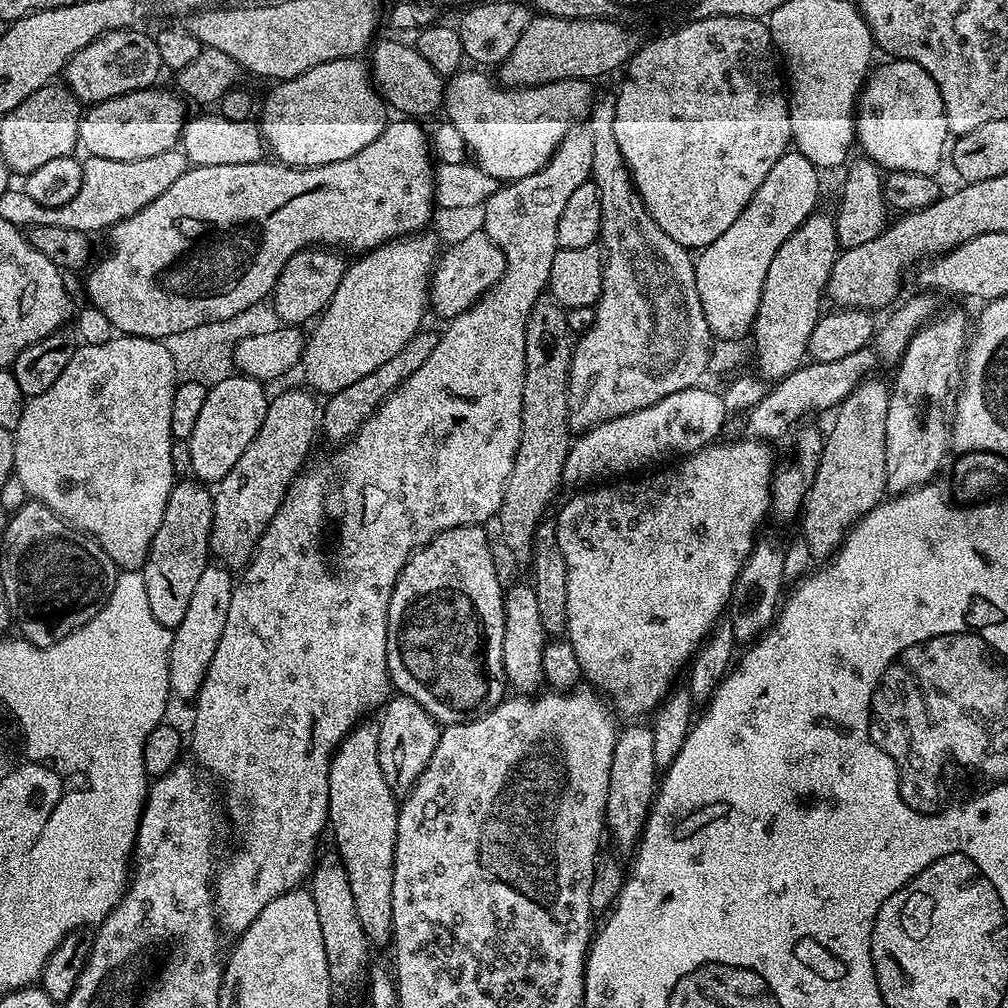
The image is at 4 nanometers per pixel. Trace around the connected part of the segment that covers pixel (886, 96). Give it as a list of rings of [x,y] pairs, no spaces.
[[[895,58],[887,62],[889,64],[882,65],[880,69],[877,67],[865,80],[864,87],[860,89],[860,99],[856,101],[855,115],[858,148],[861,148],[874,163],[881,164],[876,166],[888,172],[913,172],[936,176],[939,173],[940,163],[943,160],[945,163],[946,145],[950,140],[946,114],[942,106],[942,94],[934,78],[930,78],[930,74],[926,74],[922,66],[909,60]]]

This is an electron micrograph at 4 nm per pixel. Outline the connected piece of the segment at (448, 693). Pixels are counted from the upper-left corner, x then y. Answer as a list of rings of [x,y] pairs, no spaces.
[[[467,524],[439,532],[429,544],[413,552],[411,558],[404,563],[404,568],[396,579],[396,588],[388,603],[388,637],[386,638],[386,654],[388,655],[388,674],[390,684],[401,696],[409,696],[426,710],[440,726],[449,724],[465,724],[468,720],[476,720],[494,710],[505,699],[506,677],[502,662],[502,642],[504,641],[504,594],[505,585],[500,585],[500,576],[496,573],[496,560],[492,557],[492,548],[488,545],[488,536],[479,524]]]

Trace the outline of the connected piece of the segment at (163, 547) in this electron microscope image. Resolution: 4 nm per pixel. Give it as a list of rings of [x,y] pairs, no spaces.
[[[187,479],[181,484],[180,481],[173,483],[172,493],[166,502],[166,514],[162,514],[162,526],[158,526],[158,534],[154,534],[148,558],[142,565],[150,611],[162,626],[173,630],[182,622],[194,585],[210,562],[208,543],[214,518],[213,493],[195,479]]]

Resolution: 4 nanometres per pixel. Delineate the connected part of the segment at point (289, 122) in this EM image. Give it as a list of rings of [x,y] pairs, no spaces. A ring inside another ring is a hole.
[[[356,58],[326,62],[322,66],[314,66],[314,70],[306,70],[306,74],[298,74],[272,86],[264,105],[261,108],[259,105],[258,123],[267,151],[276,152],[275,159],[279,163],[287,164],[289,168],[317,168],[330,162],[342,162],[342,158],[358,154],[358,150],[370,146],[370,142],[382,134],[386,105],[372,82],[369,69],[365,65],[363,68],[360,62]]]

